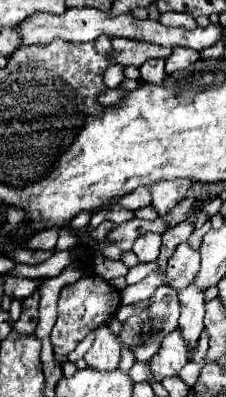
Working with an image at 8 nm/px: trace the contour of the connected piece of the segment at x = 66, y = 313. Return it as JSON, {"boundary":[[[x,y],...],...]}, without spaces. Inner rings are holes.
{"boundary":[[[96,274],[94,276],[82,276],[78,282],[66,286],[60,294],[58,320],[56,320],[56,326],[50,334],[54,352],[62,354],[62,356],[68,356],[76,348],[76,344],[86,334],[90,334],[98,324],[104,324],[104,322],[112,320],[118,306],[120,306],[120,292]]]}

